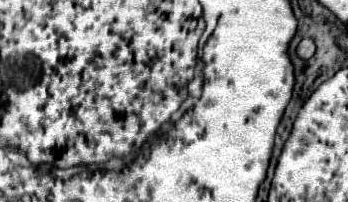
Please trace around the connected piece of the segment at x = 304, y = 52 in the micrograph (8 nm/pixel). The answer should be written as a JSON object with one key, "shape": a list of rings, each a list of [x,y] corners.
{"shape":[[[302,39],[296,47],[296,55],[300,59],[310,59],[314,55],[314,41],[312,39]]]}

